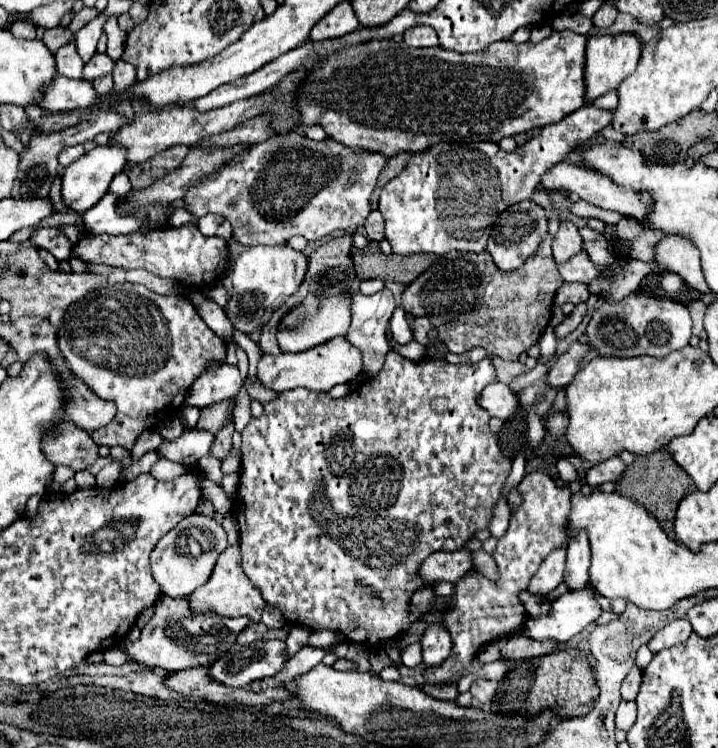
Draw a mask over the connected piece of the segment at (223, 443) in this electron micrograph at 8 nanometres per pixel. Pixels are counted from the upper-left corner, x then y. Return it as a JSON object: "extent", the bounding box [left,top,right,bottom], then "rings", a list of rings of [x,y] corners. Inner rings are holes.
{"extent":[213,423,233,461],"rings":[[[233,423],[225,425],[219,433],[217,433],[217,445],[213,445],[213,457],[217,457],[219,461],[223,461],[229,453],[231,453],[231,435],[233,435]]]}

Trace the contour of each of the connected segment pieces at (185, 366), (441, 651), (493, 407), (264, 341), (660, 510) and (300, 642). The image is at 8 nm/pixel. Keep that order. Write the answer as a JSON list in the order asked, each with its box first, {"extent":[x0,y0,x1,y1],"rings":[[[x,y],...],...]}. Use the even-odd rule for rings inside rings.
[{"extent":[57,283,225,449],"rings":[[[133,283],[105,285],[89,297],[77,301],[77,305],[69,307],[59,327],[57,341],[61,353],[69,361],[71,373],[87,383],[101,399],[117,405],[115,419],[105,429],[91,433],[93,441],[97,441],[97,445],[121,445],[127,449],[133,447],[141,429],[155,427],[177,413],[185,401],[187,389],[201,375],[207,361],[225,359],[225,341],[205,325],[187,297],[159,295],[149,291],[145,285]]]},{"extent":[419,623,451,665],"rings":[[[431,623],[425,629],[419,643],[423,649],[425,665],[439,665],[451,653],[451,637],[449,637],[449,631],[445,629],[445,625],[441,625],[441,623]]]},{"extent":[477,381,519,419],"rings":[[[495,381],[493,385],[487,385],[481,395],[477,397],[477,403],[489,411],[491,417],[497,417],[497,419],[511,419],[517,411],[519,411],[519,399],[515,393],[511,393],[511,389],[501,383],[501,381]]]},{"extent":[259,323,279,353],"rings":[[[267,323],[267,325],[263,327],[263,331],[261,331],[259,347],[261,347],[265,353],[275,353],[275,351],[279,351],[279,349],[277,349],[277,329],[269,329],[269,323]]]},{"extent":[617,447,695,537],"rings":[[[661,447],[657,451],[653,451],[651,455],[635,455],[635,461],[631,465],[627,465],[627,469],[623,471],[623,475],[617,481],[617,489],[619,495],[629,497],[641,505],[645,505],[645,509],[649,509],[649,513],[653,513],[657,517],[657,521],[661,523],[661,527],[665,531],[669,531],[669,537],[675,537],[673,533],[673,519],[675,519],[675,509],[679,505],[679,501],[695,491],[695,483],[693,479],[673,461],[673,457],[669,455],[667,447]]]},{"extent":[287,627,309,655],"rings":[[[293,627],[291,629],[291,633],[289,633],[289,637],[287,637],[287,653],[289,655],[295,655],[305,643],[307,643],[307,637],[309,637],[309,629],[307,627]]]}]

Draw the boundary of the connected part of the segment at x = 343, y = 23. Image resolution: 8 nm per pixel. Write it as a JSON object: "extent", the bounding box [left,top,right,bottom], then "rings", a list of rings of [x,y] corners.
{"extent":[311,1,361,41],"rings":[[[349,1],[339,3],[335,9],[329,11],[329,17],[321,19],[313,29],[311,29],[311,41],[323,41],[323,39],[333,39],[333,37],[343,37],[355,29],[359,29],[361,23],[351,7]]]}

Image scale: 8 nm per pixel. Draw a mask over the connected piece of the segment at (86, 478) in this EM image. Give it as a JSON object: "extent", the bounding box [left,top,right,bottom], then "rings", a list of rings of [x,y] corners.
{"extent":[74,470,96,489],"rings":[[[88,470],[76,472],[74,478],[79,489],[89,489],[96,486],[95,476]]]}

